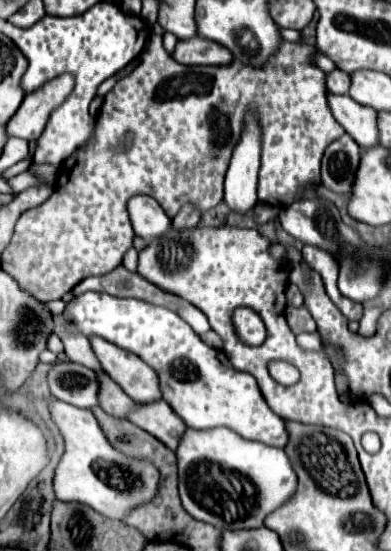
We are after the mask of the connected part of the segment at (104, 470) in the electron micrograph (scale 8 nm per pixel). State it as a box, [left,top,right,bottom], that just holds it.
[49,400,159,520]

